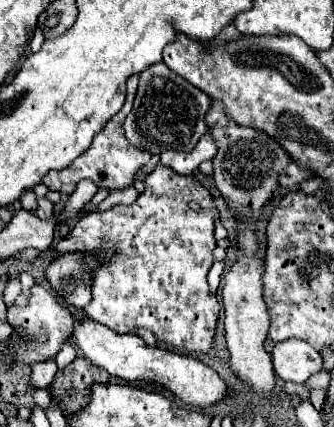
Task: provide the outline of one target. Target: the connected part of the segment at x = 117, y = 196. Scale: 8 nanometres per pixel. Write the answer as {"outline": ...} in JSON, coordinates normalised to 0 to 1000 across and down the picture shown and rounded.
{"outline":[[[380,436],[380,440],[356,440],[356,445],[338,445],[302,478],[296,478],[296,492],[320,492],[320,487],[338,487],[344,478],[392,478],[404,464],[416,459],[416,450],[398,440],[398,436]]]}

